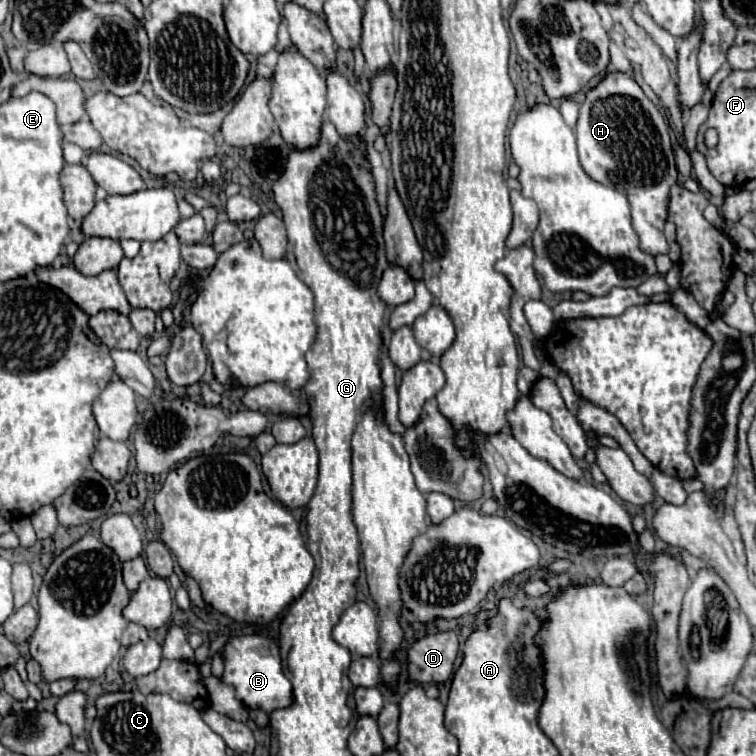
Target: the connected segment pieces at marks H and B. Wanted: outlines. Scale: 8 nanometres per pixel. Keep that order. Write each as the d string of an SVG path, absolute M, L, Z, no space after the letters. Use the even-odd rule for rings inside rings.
M630 72L606 74L604 80L586 94L576 126L576 140L580 164L586 174L626 194L632 208L632 226L640 236L640 248L650 256L668 254L664 224L670 188L676 184L678 170L668 126Z
M240 636L232 638L224 646L224 676L222 680L226 684L232 684L236 688L236 698L246 704L248 708L260 708L266 714L278 708L288 708L292 704L292 682L284 676L282 660L276 642L264 636Z

